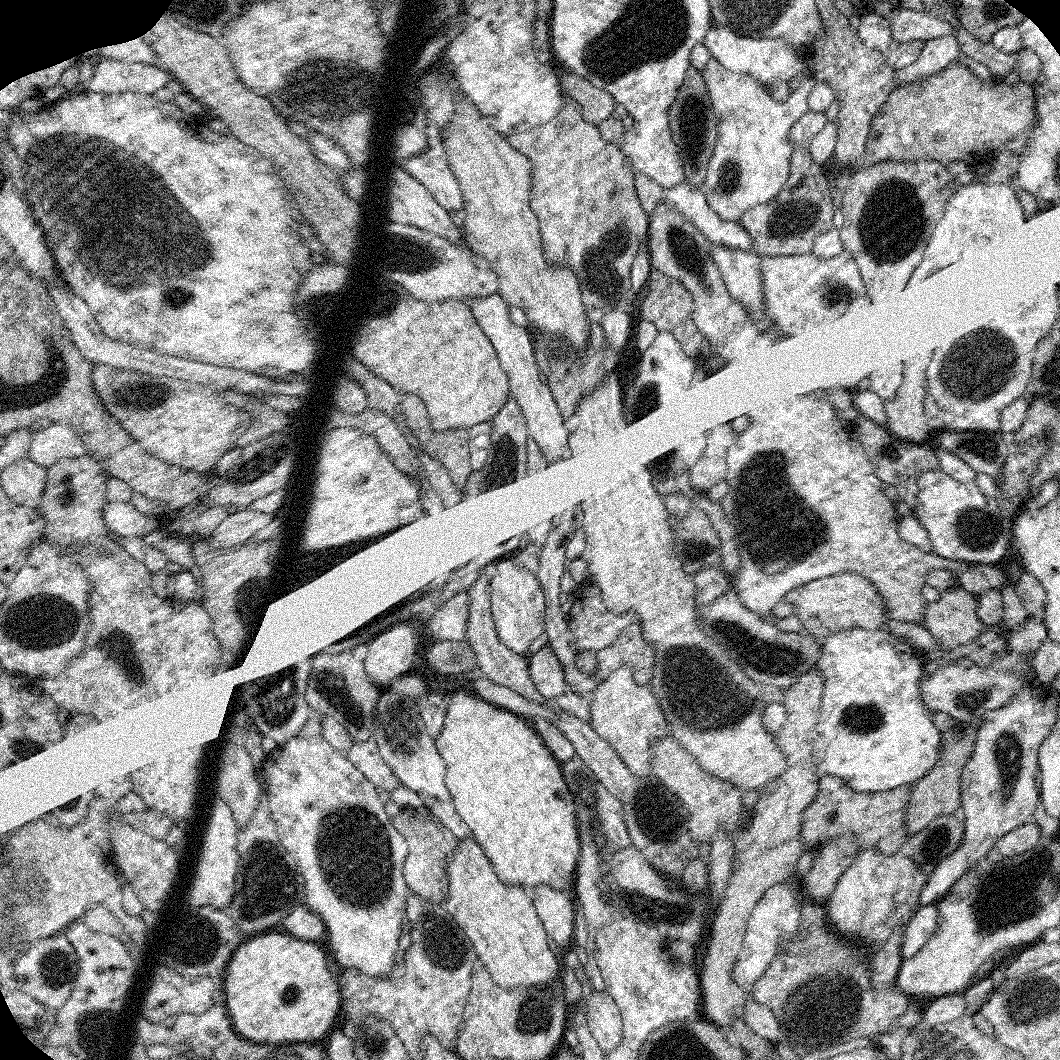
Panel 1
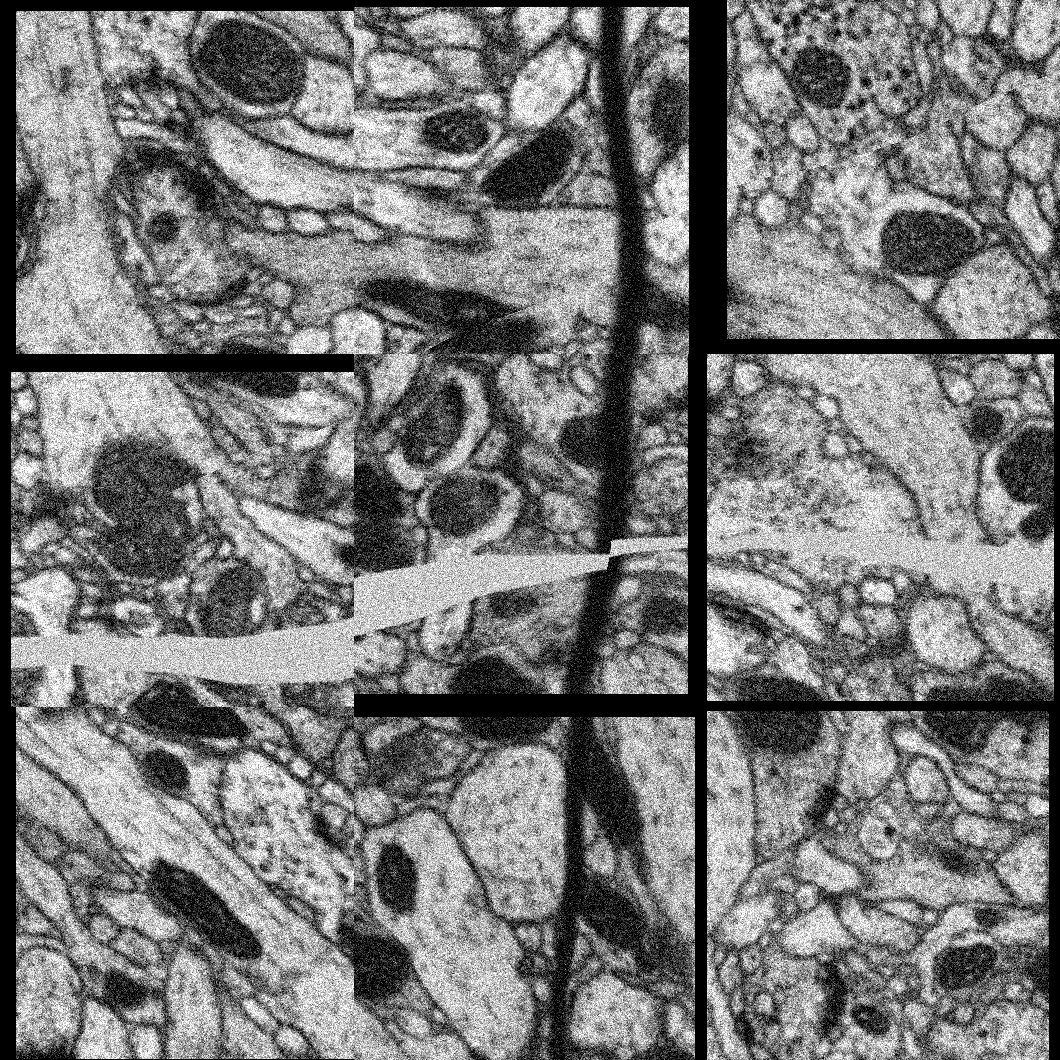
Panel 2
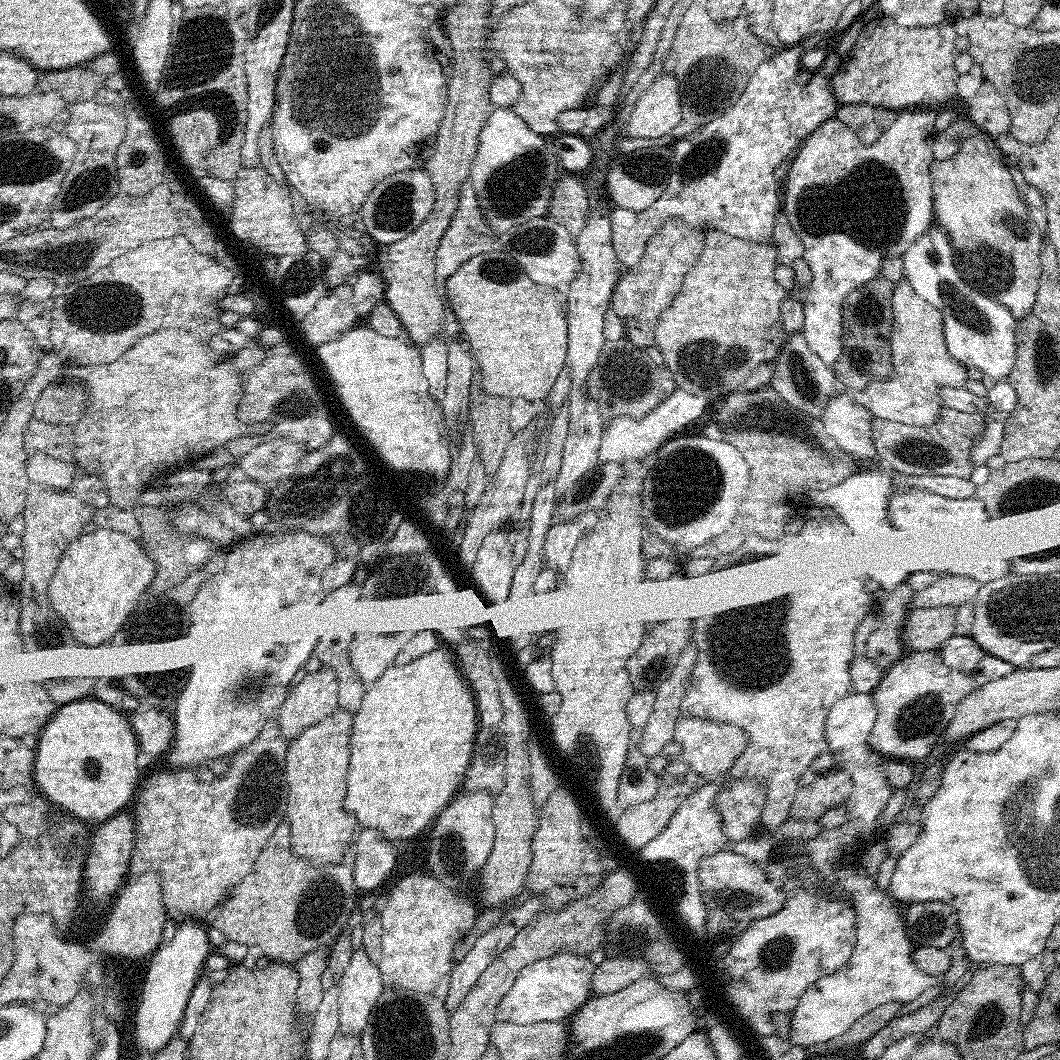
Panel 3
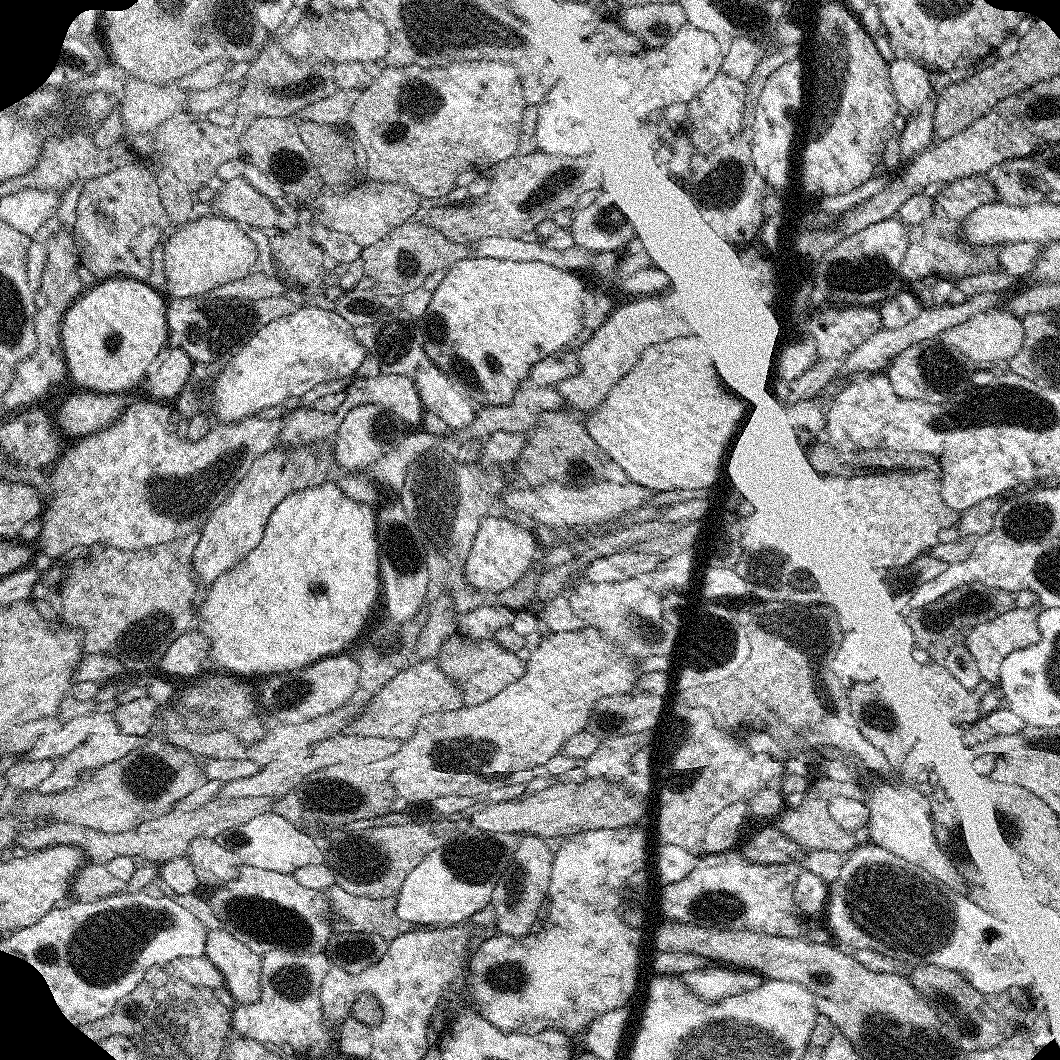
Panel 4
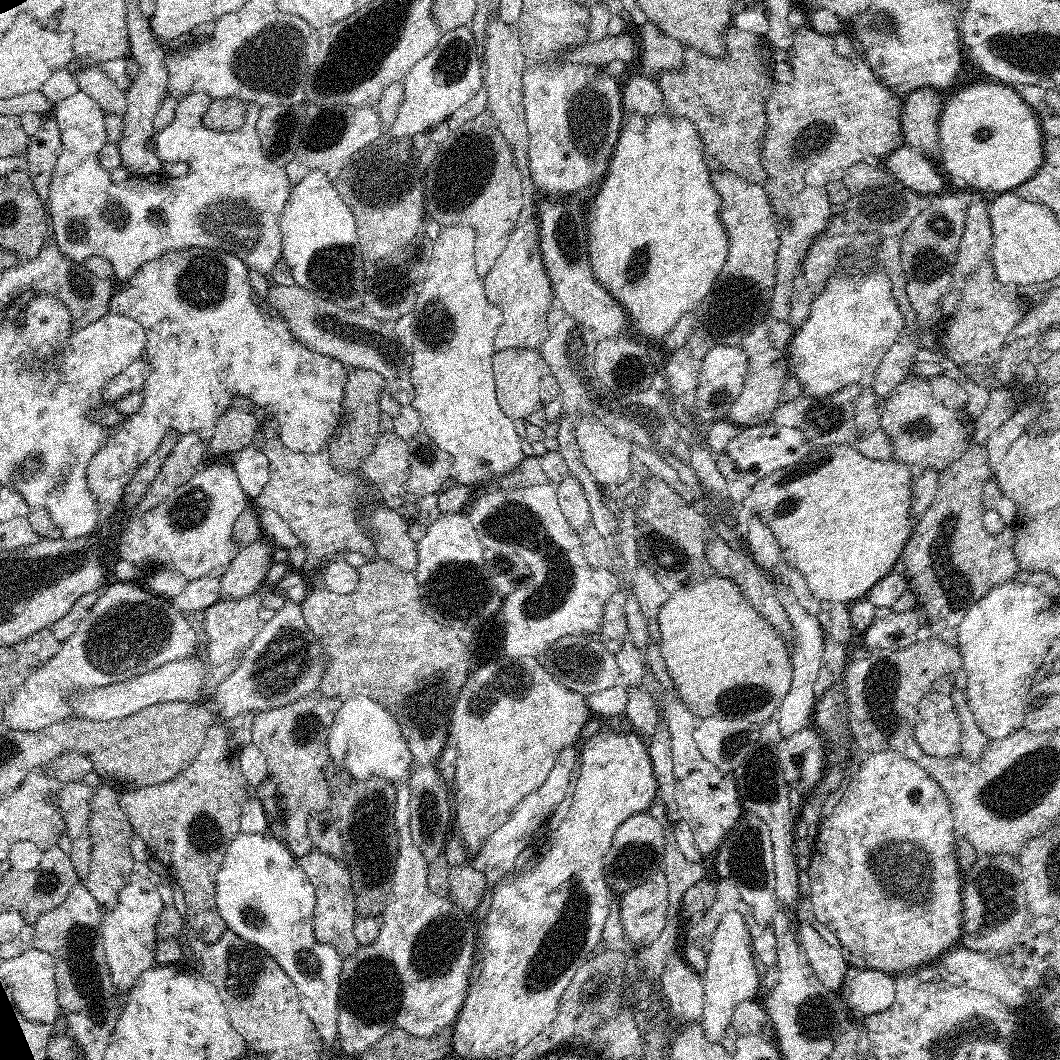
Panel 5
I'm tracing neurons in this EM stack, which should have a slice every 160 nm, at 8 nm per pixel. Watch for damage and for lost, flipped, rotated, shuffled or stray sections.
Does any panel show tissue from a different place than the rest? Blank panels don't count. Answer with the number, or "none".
2

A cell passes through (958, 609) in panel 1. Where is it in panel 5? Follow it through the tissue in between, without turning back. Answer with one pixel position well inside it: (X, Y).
(233, 431)

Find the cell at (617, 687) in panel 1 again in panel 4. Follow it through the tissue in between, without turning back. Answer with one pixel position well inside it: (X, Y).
(420, 691)

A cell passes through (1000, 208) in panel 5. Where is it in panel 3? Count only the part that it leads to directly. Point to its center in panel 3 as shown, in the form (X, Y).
(100, 579)

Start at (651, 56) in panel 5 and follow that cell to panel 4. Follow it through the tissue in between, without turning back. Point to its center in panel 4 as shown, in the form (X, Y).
(97, 668)

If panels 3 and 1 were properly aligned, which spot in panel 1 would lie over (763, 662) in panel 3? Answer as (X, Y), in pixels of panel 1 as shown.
(798, 521)

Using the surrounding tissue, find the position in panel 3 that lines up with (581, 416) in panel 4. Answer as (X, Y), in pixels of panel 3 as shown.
(471, 401)

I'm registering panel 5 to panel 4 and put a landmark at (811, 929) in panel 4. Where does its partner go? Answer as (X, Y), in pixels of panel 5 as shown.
(139, 562)

